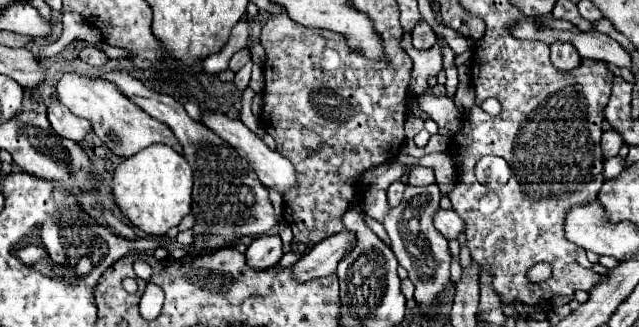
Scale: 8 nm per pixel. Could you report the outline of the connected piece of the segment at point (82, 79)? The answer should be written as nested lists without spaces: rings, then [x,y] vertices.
[[[65,73],[57,85],[57,99],[75,115],[85,117],[93,123],[93,131],[97,137],[117,155],[131,157],[133,153],[153,145],[153,143],[165,143],[173,147],[175,151],[181,151],[179,141],[175,139],[173,131],[163,125],[161,121],[155,121],[151,115],[147,115],[141,107],[137,107],[129,97],[125,97],[115,83],[107,79],[99,79],[85,73]]]

